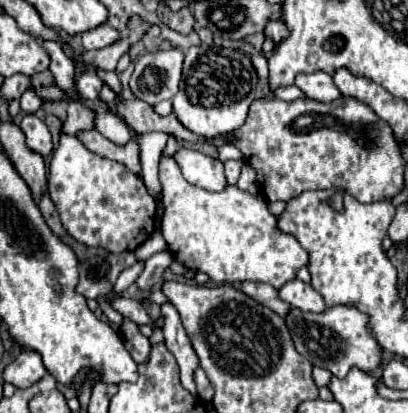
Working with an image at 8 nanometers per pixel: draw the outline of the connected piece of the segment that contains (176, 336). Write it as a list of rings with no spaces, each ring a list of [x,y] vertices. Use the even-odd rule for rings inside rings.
[[[171,303],[161,305],[161,313],[165,317],[165,325],[163,325],[163,335],[165,335],[165,345],[167,349],[173,353],[173,357],[179,363],[181,369],[181,385],[191,393],[197,395],[195,389],[195,379],[193,373],[199,367],[199,359],[191,347],[191,341],[183,329],[183,323],[177,315],[177,309]]]

